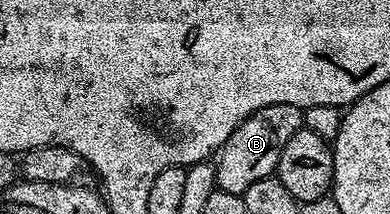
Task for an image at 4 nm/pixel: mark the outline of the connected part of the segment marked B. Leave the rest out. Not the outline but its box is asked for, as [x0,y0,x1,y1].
[215,104,303,195]

